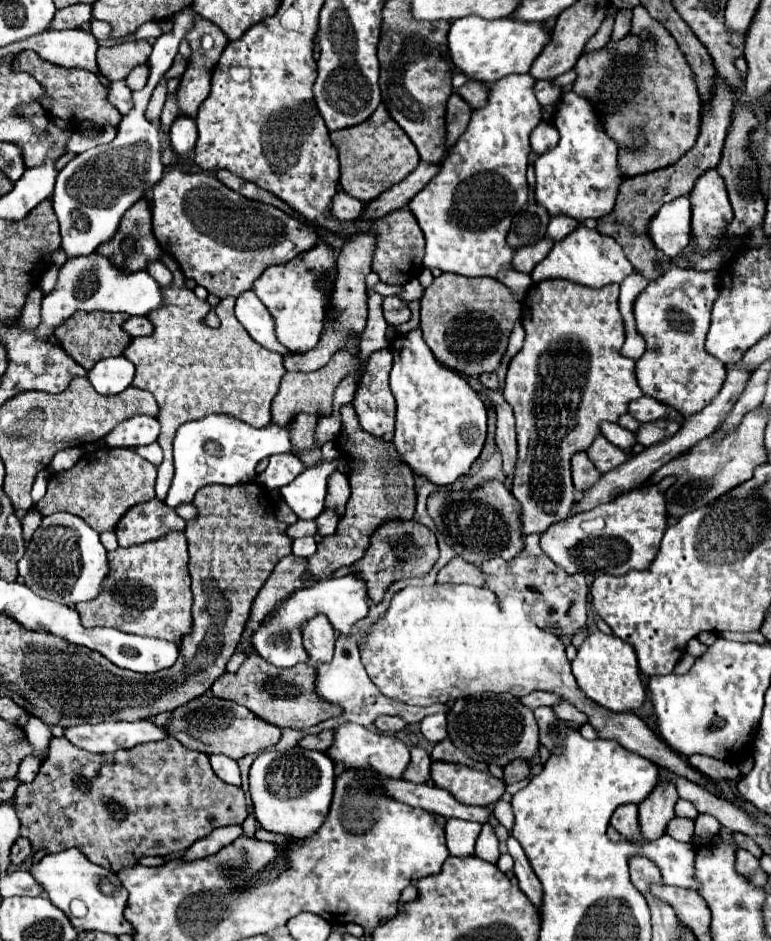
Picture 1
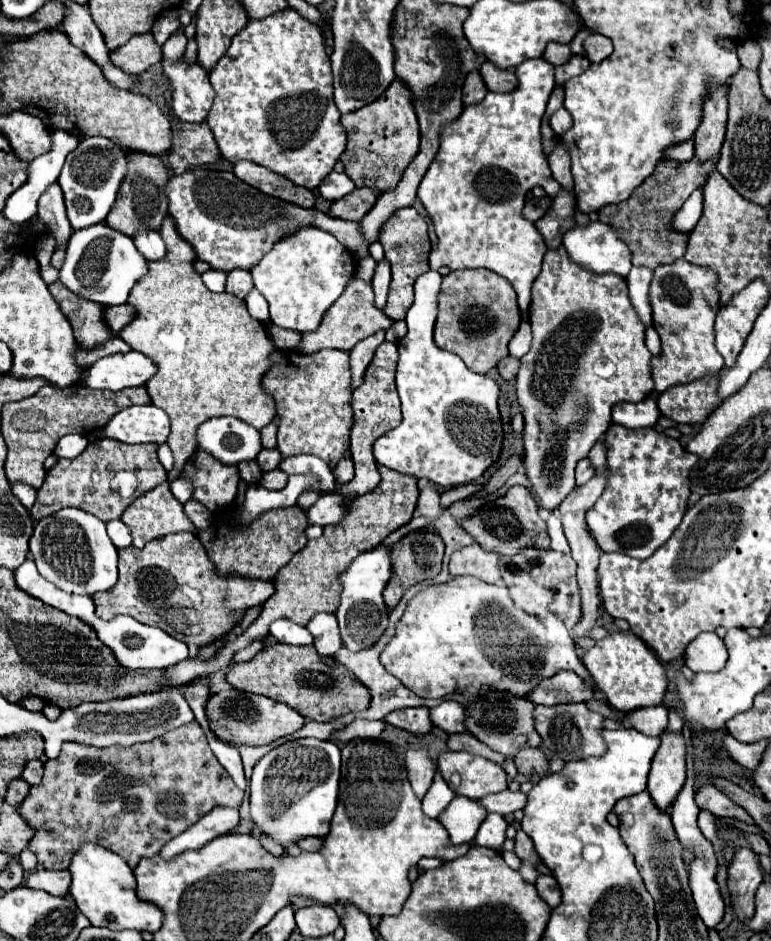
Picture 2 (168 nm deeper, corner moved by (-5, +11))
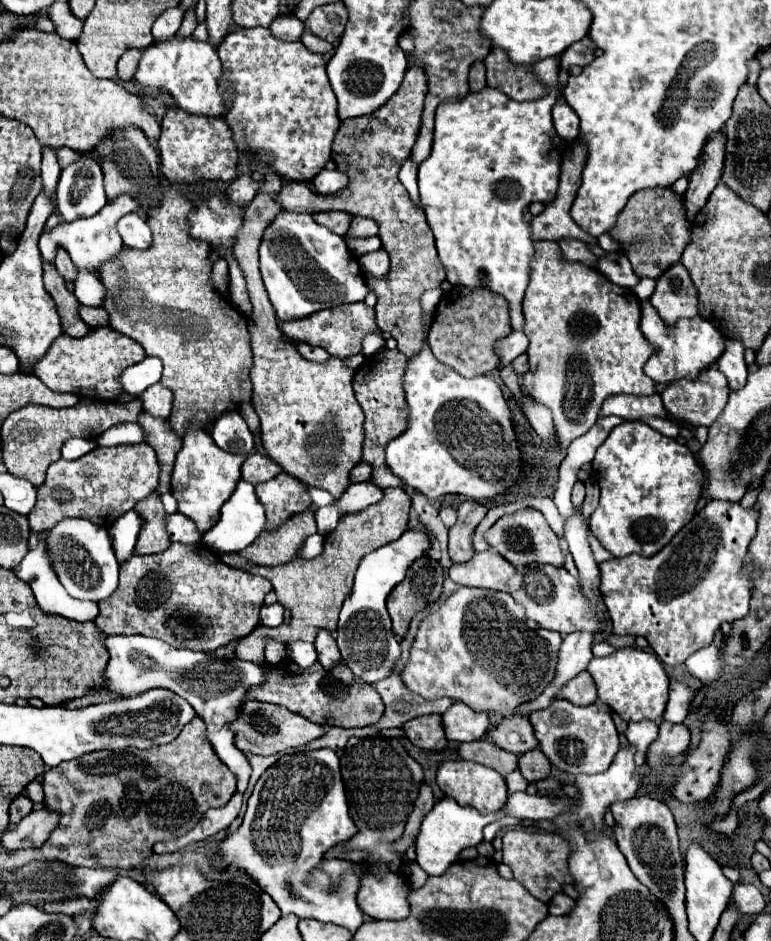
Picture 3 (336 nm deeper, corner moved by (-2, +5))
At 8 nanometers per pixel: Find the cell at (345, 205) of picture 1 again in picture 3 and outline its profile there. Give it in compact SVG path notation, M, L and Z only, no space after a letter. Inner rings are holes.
M322 169L322 171L312 179L312 185L314 185L314 189L316 189L318 193L330 195L330 193L342 191L342 189L348 185L348 177L346 177L342 171L338 171L338 169L332 169L332 171Z

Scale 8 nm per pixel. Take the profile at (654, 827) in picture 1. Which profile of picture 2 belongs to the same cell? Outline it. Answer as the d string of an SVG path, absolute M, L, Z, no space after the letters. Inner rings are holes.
M661 735L661 747L655 753L649 771L647 791L659 811L667 811L685 783L685 739L683 735Z

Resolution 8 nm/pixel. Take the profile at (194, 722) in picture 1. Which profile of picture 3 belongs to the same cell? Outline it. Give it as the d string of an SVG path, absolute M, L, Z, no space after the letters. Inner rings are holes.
M246 701L240 709L238 719L230 727L236 733L236 747L240 751L244 751L246 755L250 755L250 753L276 755L290 747L302 747L302 745L314 741L316 737L324 735L324 727L308 721L306 717L296 715L280 705L262 703L262 701Z

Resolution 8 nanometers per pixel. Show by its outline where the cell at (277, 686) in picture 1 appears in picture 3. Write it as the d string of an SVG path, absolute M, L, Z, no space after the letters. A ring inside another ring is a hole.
M284 659L278 665L266 667L266 683L260 687L250 689L250 699L282 705L290 709L292 713L304 715L312 723L324 725L324 727L366 727L380 721L384 715L384 703L382 697L376 693L376 689L364 681L360 681L346 665L338 663L334 669L326 671L320 663L316 663L310 669L298 667L294 661Z

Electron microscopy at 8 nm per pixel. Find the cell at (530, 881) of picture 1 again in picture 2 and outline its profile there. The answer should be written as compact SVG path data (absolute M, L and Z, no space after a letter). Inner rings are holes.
M539 875L537 881L535 881L535 887L537 887L539 897L543 897L543 901L545 901L549 907L557 907L557 905L559 905L559 901L561 901L561 891L559 891L557 881L555 881L551 875Z

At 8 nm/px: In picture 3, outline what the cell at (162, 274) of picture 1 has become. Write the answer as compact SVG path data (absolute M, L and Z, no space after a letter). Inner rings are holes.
M130 213L130 215L120 217L116 227L118 227L118 233L124 241L124 247L148 249L148 245L152 243L152 233L148 231L144 217L138 213Z

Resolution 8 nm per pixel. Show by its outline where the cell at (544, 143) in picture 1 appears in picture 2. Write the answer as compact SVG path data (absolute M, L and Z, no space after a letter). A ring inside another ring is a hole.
M561 107L559 111L555 111L549 119L551 129L555 131L555 135L563 135L563 131L567 131L571 127L571 115Z

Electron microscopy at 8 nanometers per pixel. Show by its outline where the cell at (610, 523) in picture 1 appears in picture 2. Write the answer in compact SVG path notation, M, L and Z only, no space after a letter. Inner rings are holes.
M611 425L607 435L607 467L611 467L611 479L607 481L607 487L599 501L587 511L587 531L599 545L603 553L623 553L635 559L647 559L651 557L677 529L681 523L687 499L689 499L689 483L687 475L691 467L695 465L695 455L687 455L677 439L667 437L665 433L657 429L627 429L619 425Z

